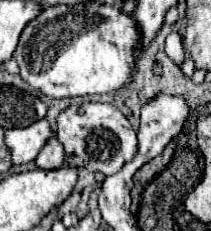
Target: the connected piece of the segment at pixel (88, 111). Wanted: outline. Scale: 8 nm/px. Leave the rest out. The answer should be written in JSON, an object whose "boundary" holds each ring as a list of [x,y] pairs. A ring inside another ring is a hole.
{"boundary":[[[72,103],[60,113],[56,133],[64,151],[74,155],[68,161],[74,167],[86,167],[92,173],[100,171],[104,175],[114,175],[124,167],[124,163],[132,161],[138,151],[138,139],[130,121],[108,103]]]}

